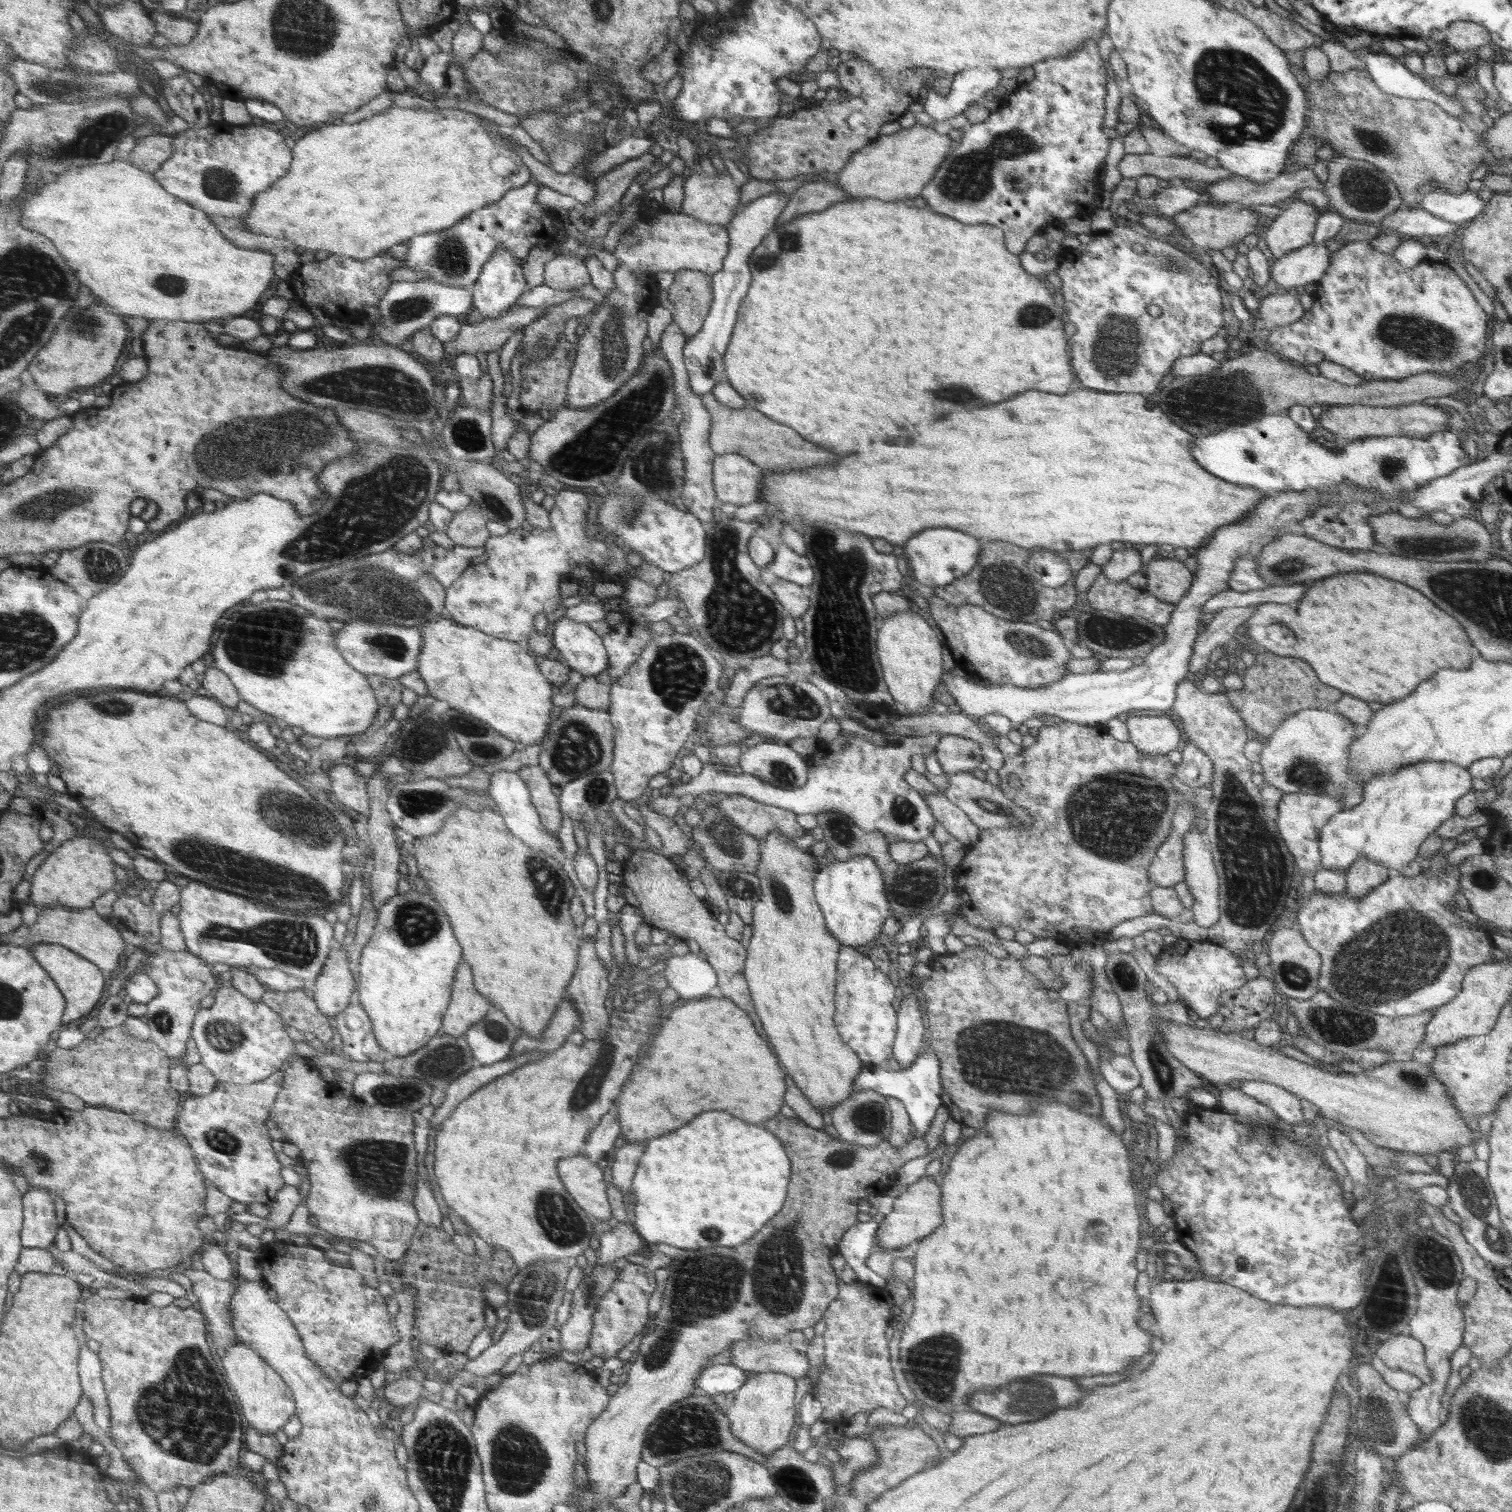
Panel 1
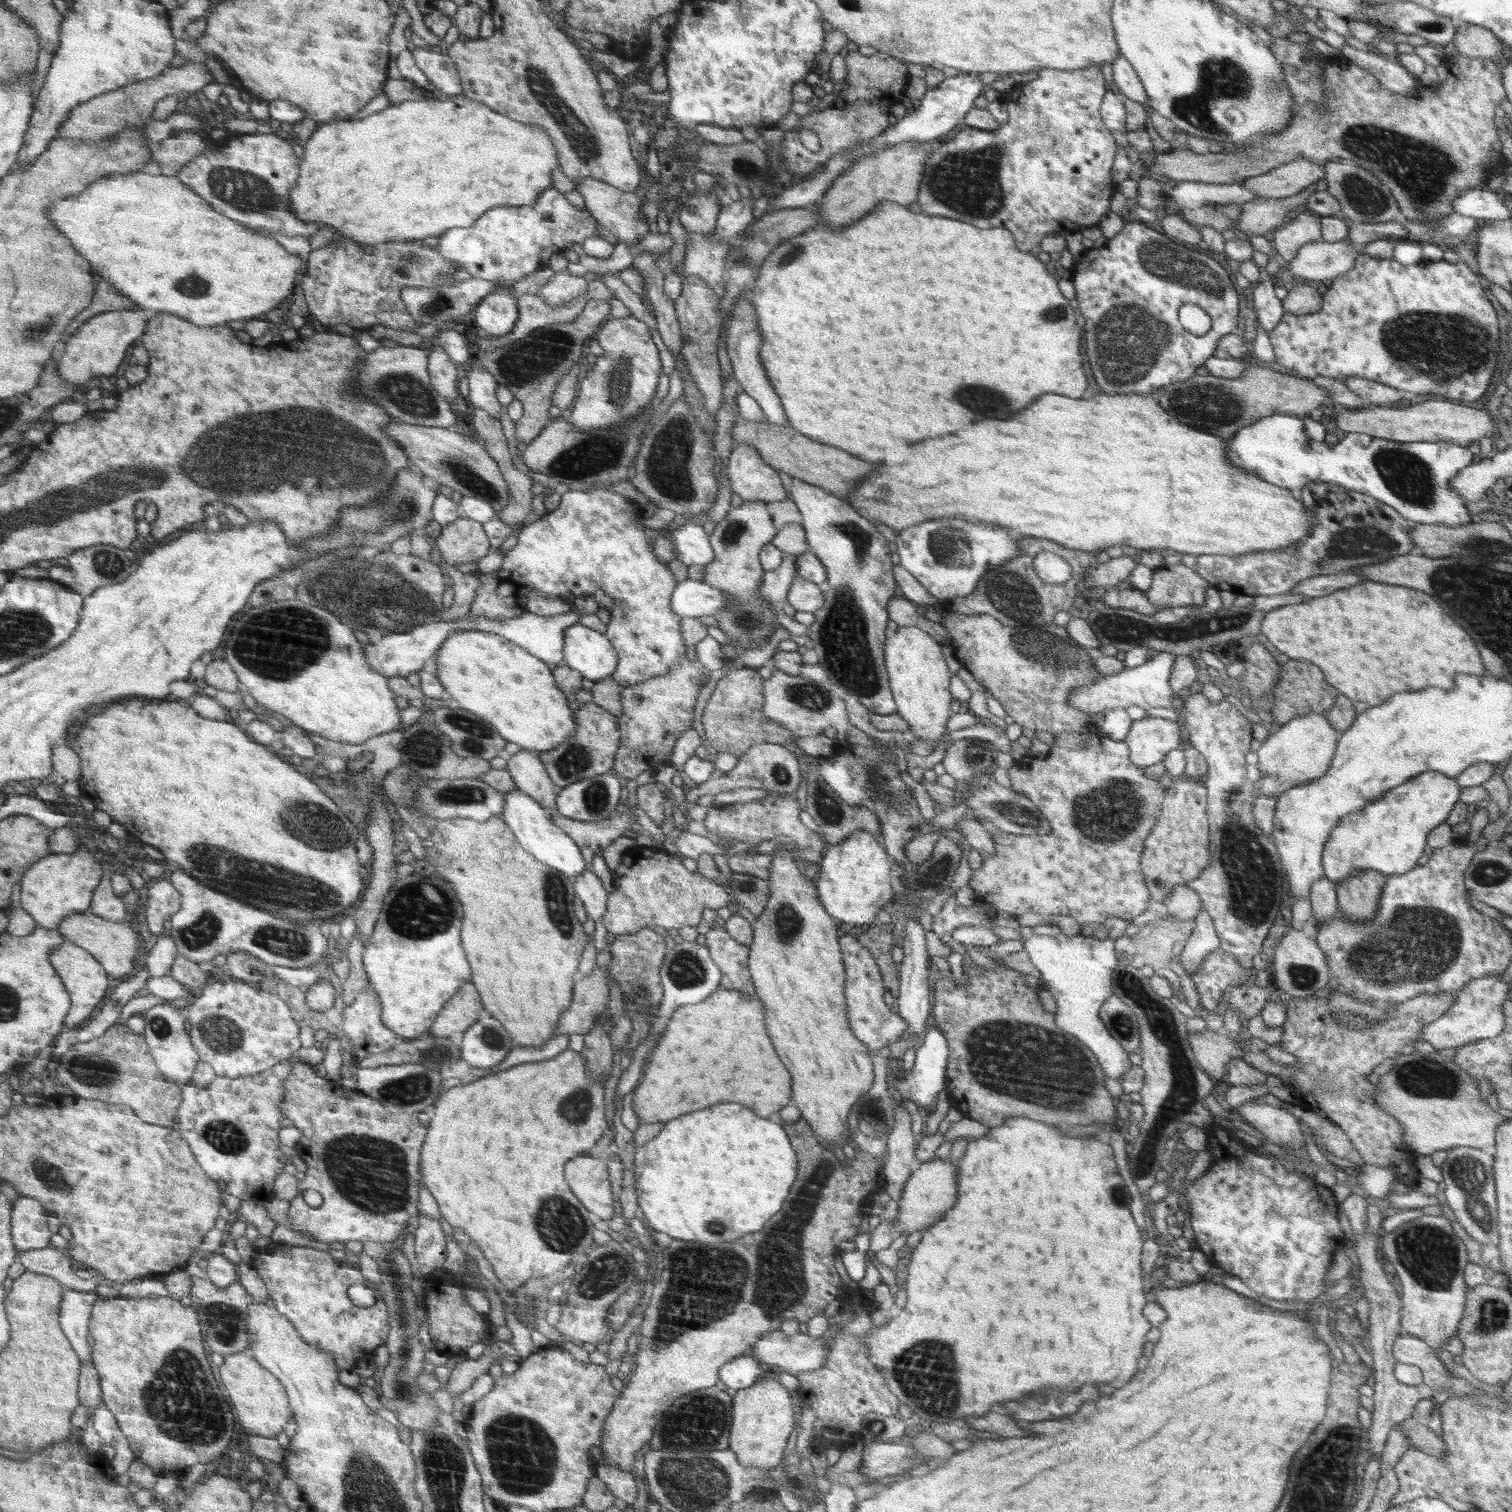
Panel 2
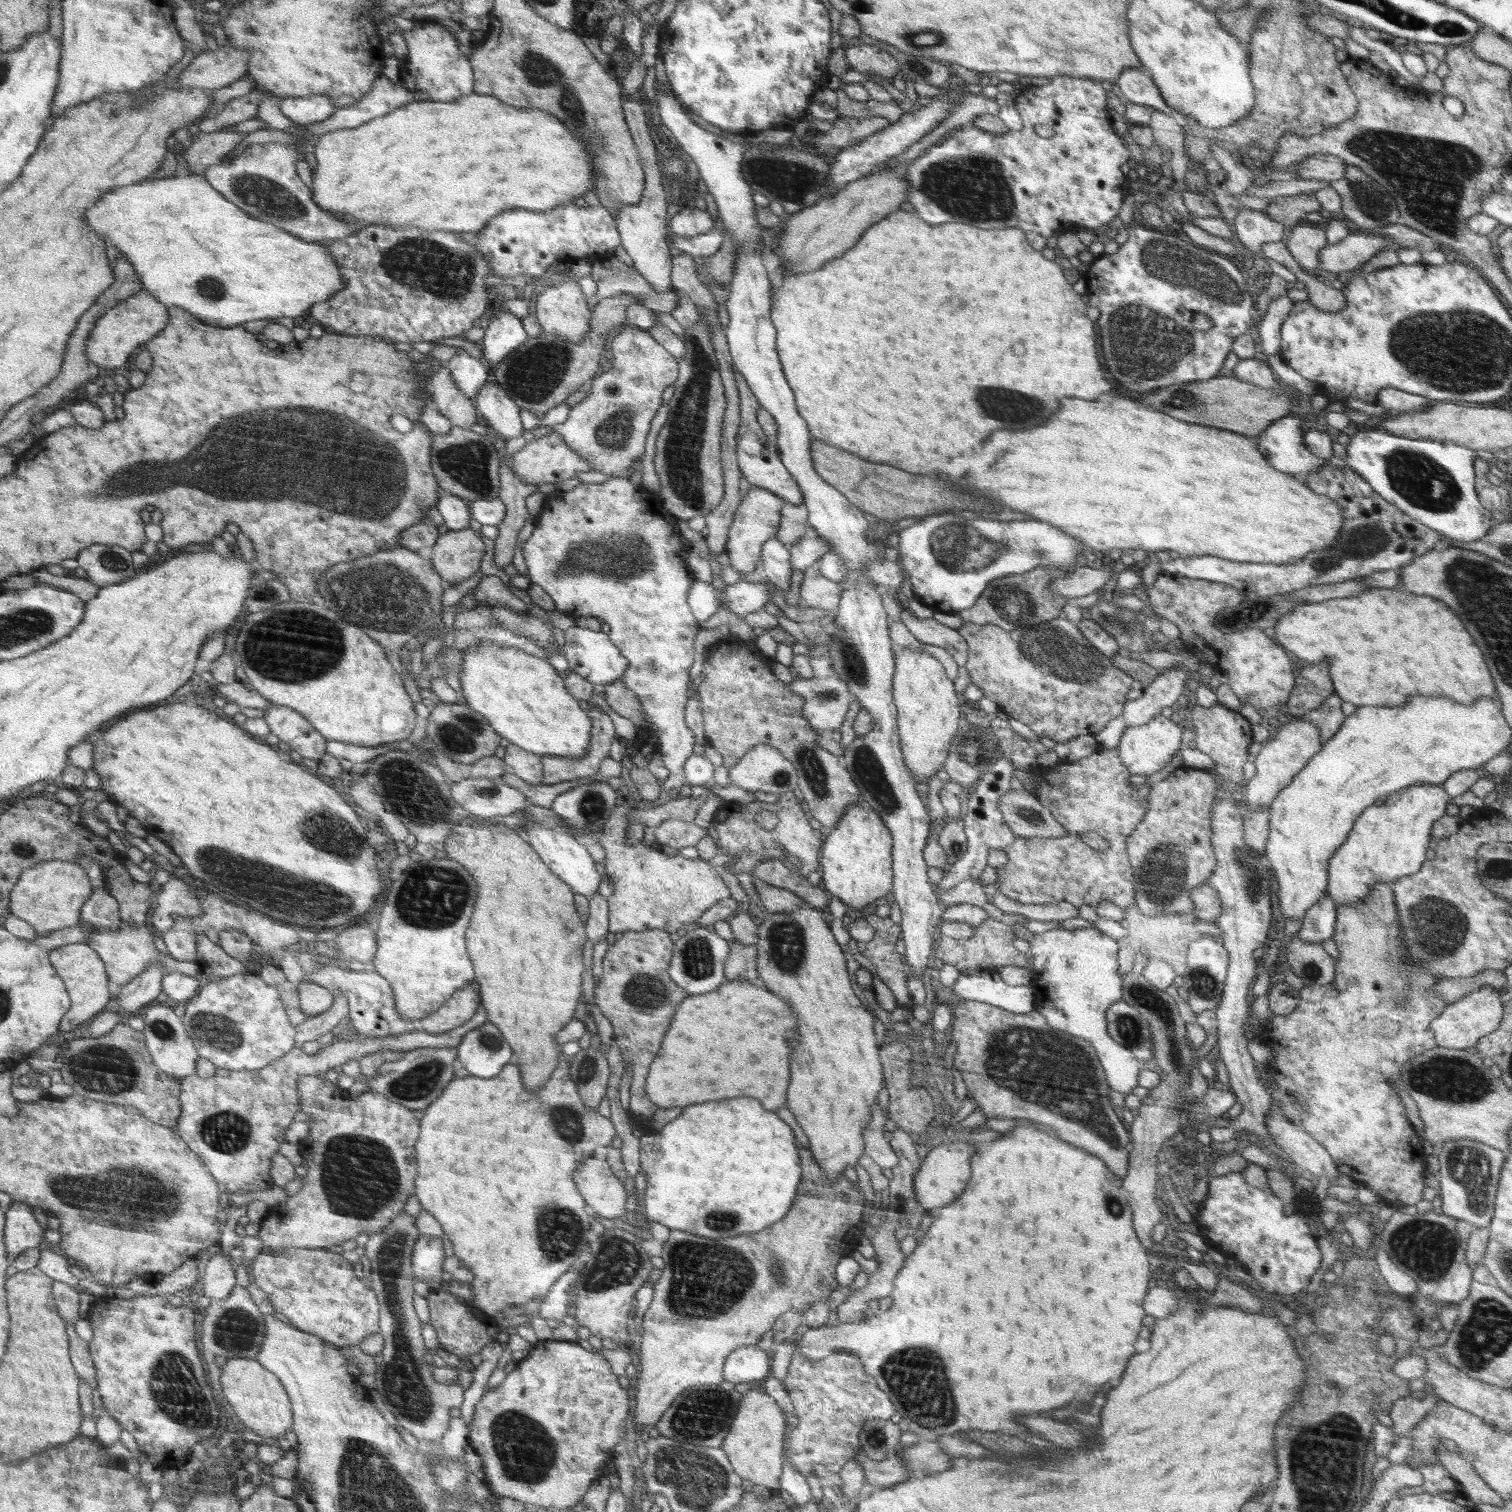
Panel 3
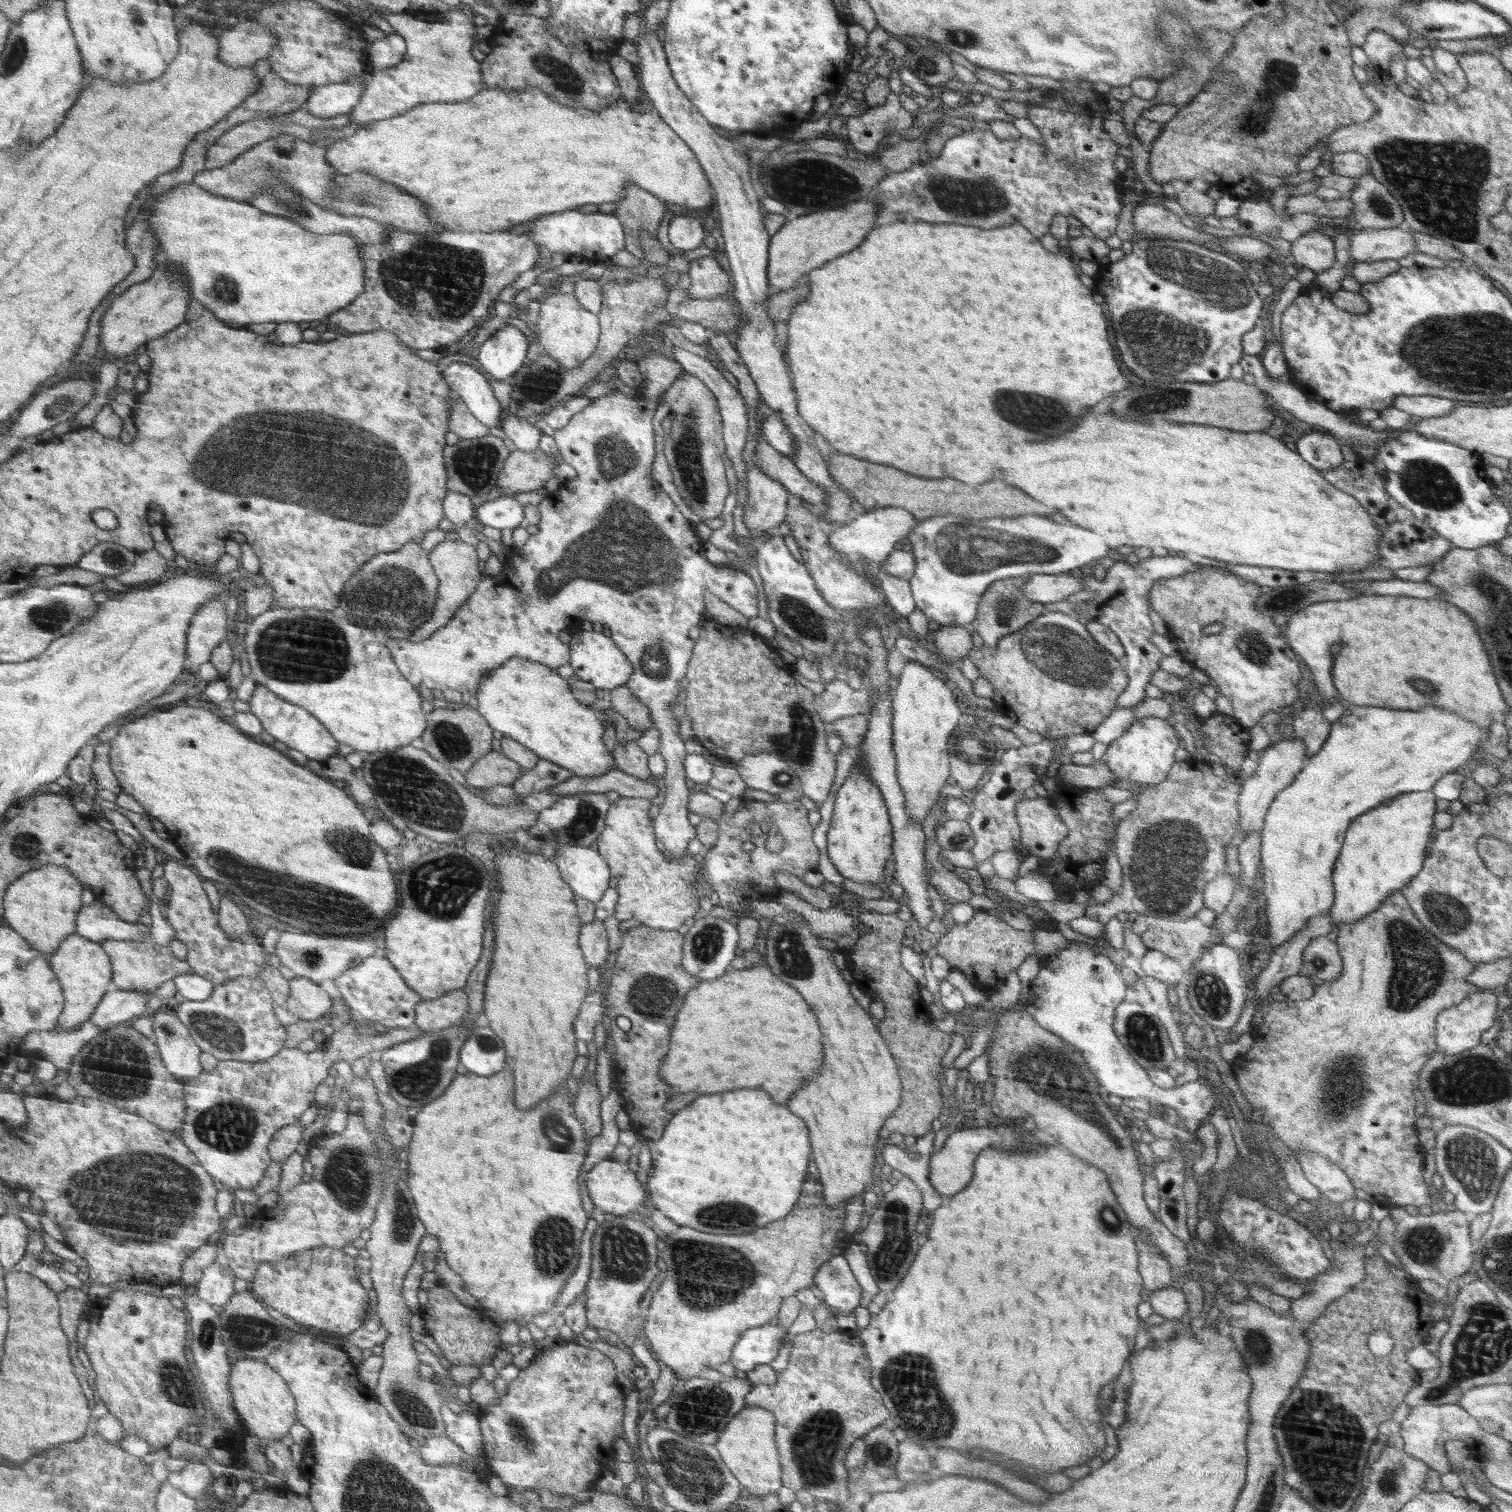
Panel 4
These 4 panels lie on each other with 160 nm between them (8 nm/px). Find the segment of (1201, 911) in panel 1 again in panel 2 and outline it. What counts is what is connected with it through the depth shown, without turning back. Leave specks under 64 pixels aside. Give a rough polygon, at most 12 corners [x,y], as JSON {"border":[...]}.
{"border":[[1208,912],[1194,919],[1192,934],[1180,954],[1188,974],[1220,939]]}

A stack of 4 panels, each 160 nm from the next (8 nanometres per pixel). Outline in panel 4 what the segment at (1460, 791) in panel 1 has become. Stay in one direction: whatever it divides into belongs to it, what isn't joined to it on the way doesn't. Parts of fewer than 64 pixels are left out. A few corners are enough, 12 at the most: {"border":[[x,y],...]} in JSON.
{"border":[[1431,790],[1347,828],[1332,874],[1332,924],[1354,924],[1420,873]]}

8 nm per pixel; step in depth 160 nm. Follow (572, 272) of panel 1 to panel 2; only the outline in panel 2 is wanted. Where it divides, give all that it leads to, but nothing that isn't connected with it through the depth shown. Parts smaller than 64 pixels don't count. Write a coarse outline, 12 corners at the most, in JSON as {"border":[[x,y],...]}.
{"border":[[564,269],[539,295],[552,308],[586,294],[589,278]]}

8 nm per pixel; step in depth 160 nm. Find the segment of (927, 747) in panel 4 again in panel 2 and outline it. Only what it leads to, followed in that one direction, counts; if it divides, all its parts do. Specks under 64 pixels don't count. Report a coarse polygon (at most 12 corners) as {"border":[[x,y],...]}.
{"border":[[917,626],[884,651],[897,713],[940,740],[952,716],[942,646]]}

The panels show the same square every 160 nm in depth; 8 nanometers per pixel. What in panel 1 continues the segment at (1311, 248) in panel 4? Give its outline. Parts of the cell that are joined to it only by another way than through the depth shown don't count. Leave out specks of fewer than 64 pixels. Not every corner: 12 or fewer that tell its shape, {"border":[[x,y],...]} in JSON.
{"border":[[1296,198],[1263,232],[1272,260],[1313,242],[1320,212]]}

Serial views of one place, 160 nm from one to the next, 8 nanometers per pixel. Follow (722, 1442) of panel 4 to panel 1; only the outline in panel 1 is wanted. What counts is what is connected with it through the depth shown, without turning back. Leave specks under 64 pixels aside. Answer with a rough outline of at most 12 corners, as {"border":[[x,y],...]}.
{"border":[[748,1376],[728,1407],[732,1434],[770,1455],[788,1442],[796,1380]]}

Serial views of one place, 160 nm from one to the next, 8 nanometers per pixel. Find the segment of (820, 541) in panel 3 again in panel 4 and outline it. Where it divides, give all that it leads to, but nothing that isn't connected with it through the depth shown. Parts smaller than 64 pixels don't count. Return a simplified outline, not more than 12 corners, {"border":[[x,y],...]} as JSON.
{"border":[[902,508],[832,529],[836,552],[878,566],[919,523]]}

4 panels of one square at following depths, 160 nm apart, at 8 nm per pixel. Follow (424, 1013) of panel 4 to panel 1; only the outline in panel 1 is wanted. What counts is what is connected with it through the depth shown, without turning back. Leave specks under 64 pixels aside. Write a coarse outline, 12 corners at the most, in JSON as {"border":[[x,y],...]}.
{"border":[[462,964],[441,1034],[459,1037],[486,1018],[490,1001]]}

